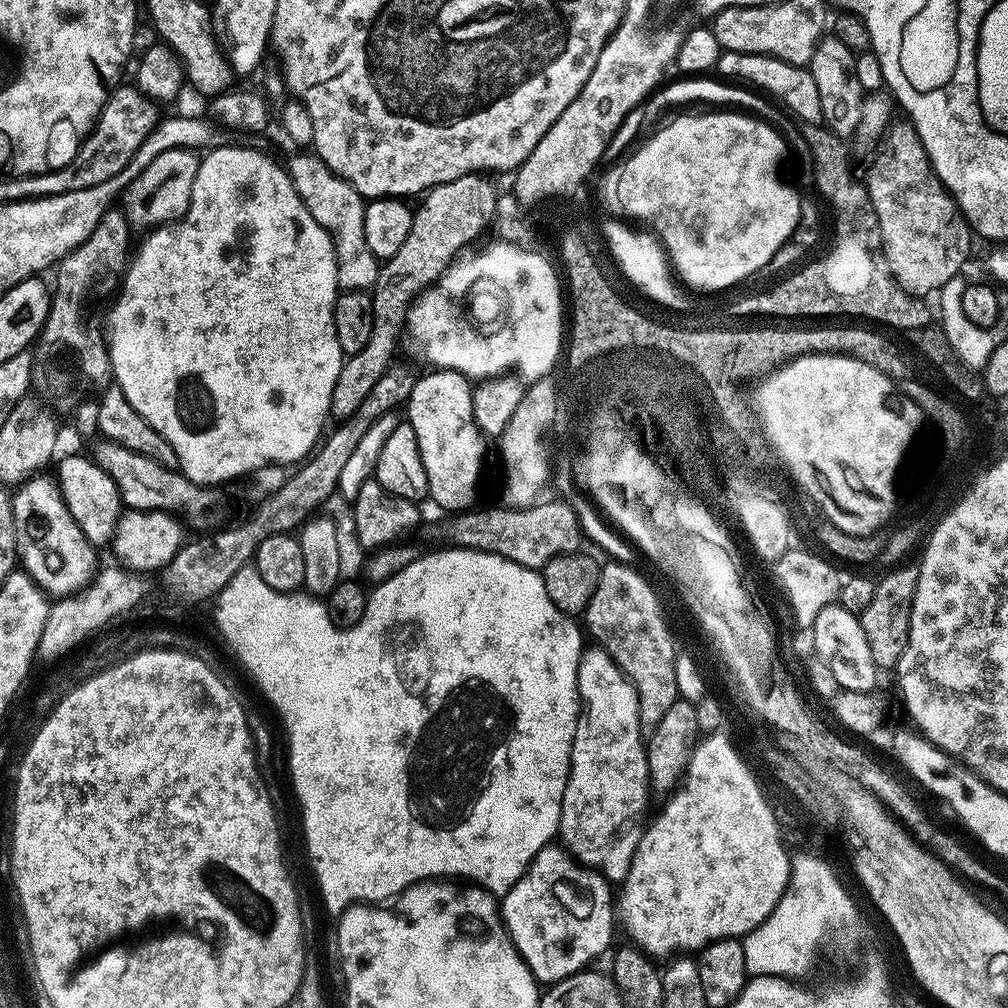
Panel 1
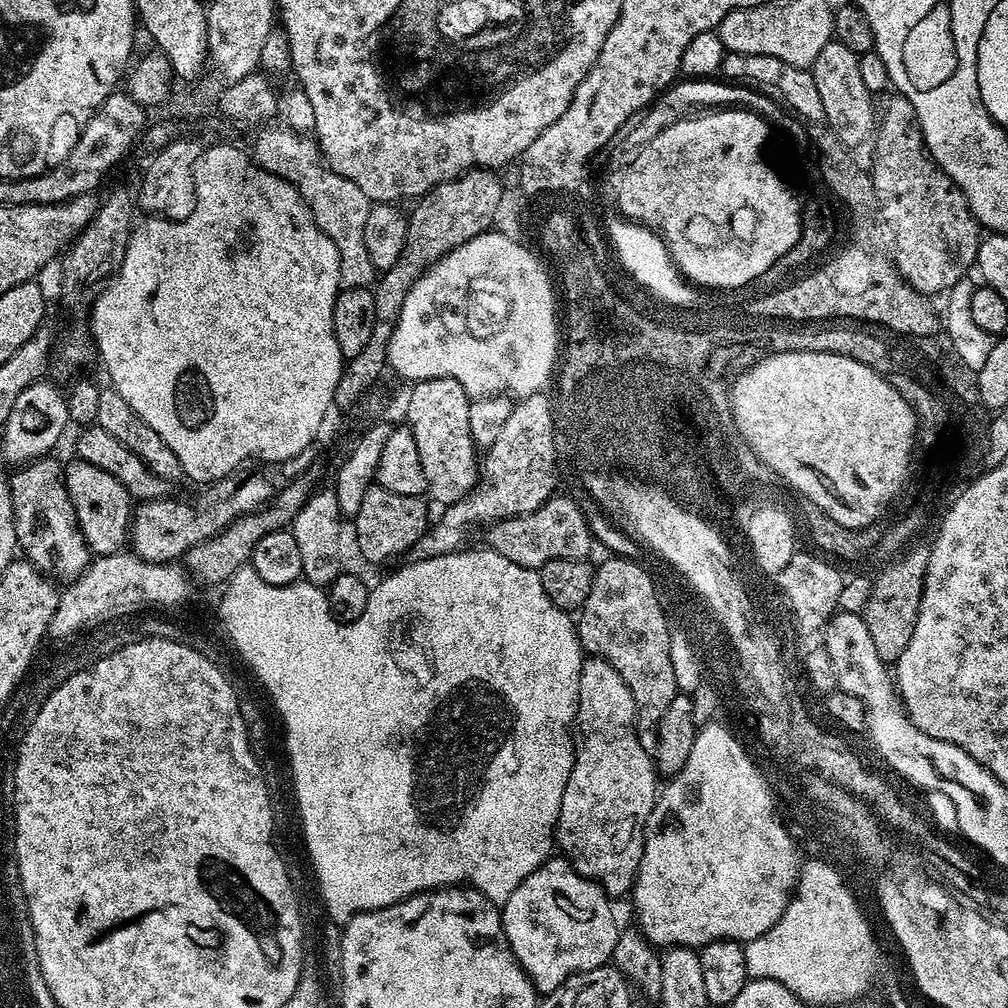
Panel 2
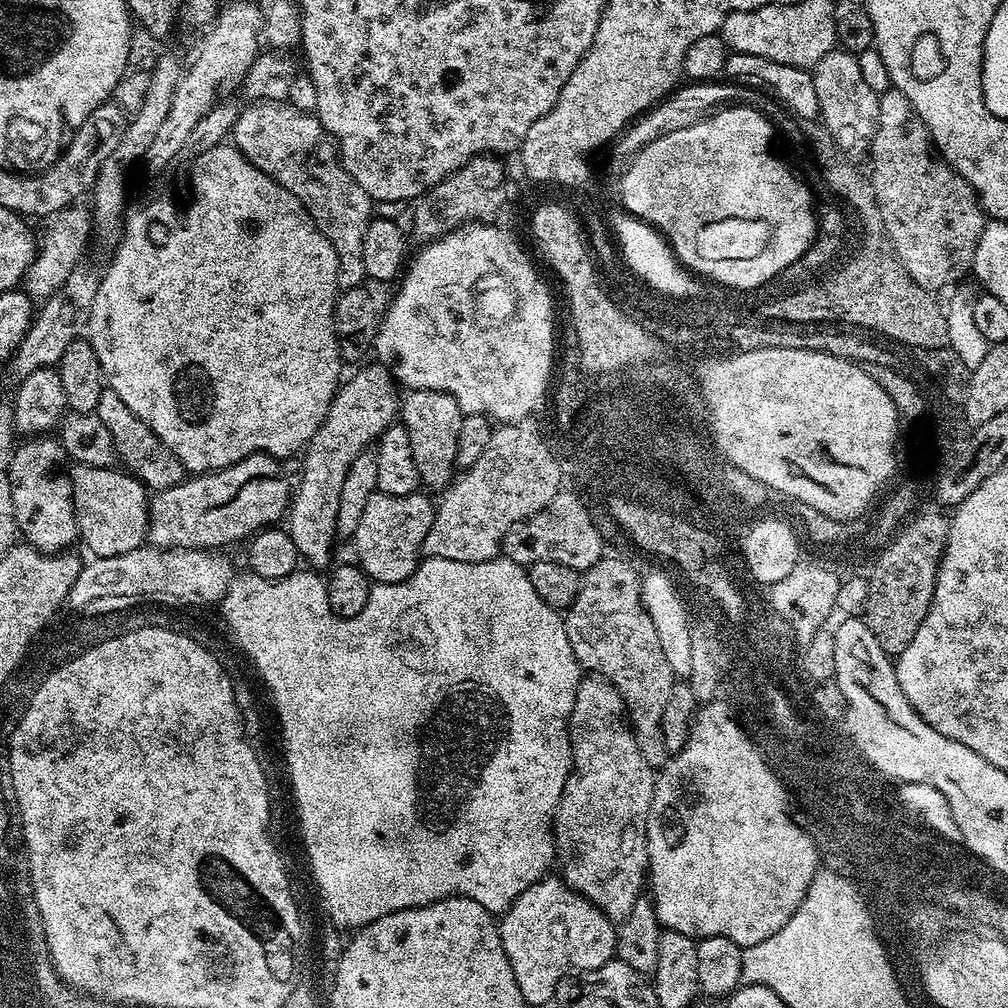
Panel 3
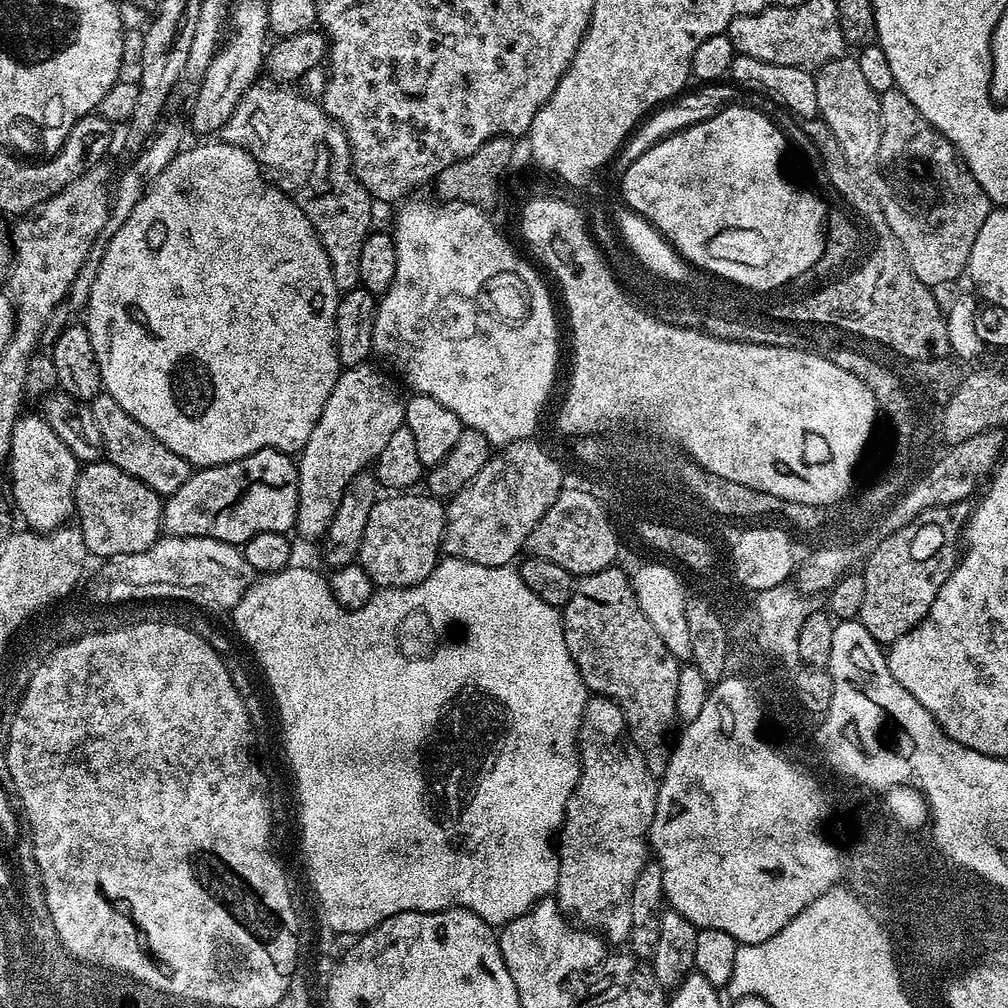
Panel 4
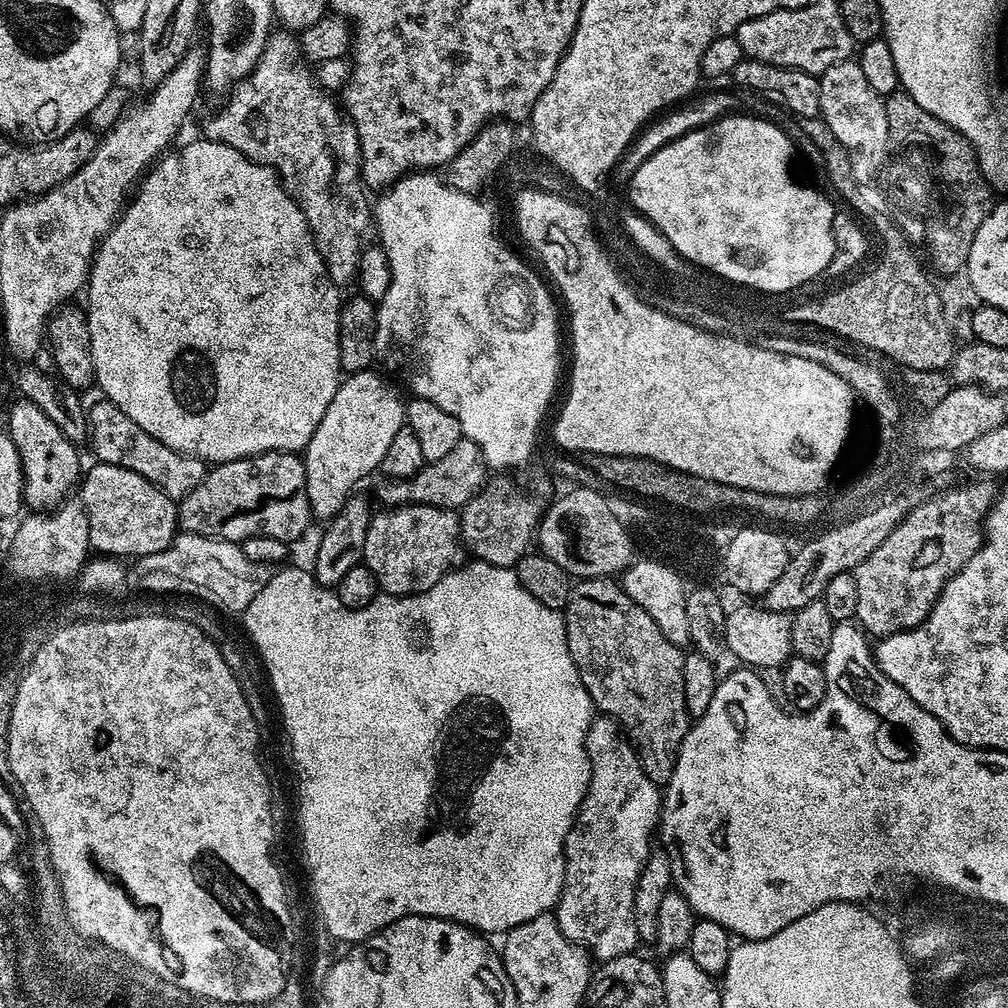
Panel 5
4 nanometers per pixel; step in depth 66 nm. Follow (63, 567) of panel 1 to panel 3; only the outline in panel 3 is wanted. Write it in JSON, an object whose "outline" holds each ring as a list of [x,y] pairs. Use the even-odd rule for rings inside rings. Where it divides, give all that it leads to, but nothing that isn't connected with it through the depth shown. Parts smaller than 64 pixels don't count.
{"outline":[[[28,438],[23,443],[13,451],[10,462],[10,490],[19,535],[23,543],[39,552],[55,554],[71,549],[72,543],[77,543],[78,533],[70,461],[64,447],[56,438]]]}

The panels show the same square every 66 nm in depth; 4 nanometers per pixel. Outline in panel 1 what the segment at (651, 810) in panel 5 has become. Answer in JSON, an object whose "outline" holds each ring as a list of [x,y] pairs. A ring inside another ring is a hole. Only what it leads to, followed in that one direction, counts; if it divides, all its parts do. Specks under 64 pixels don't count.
{"outline":[[[599,646],[585,647],[580,654],[578,690],[582,707],[572,743],[570,774],[562,794],[558,840],[580,863],[601,872],[610,882],[622,882],[628,876],[640,836],[646,827],[644,807],[650,797],[648,750],[640,727],[638,694],[612,655]]]}

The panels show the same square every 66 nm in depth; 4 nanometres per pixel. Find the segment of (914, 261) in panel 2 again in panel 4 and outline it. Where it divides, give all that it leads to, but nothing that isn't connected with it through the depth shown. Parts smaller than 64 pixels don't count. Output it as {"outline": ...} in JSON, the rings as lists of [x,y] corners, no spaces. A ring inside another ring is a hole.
{"outline":[[[900,88],[881,92],[879,98],[882,138],[878,164],[880,168],[884,167],[884,181],[878,193],[880,209],[908,255],[914,274],[918,274],[921,282],[929,288],[936,290],[939,284],[948,284],[965,275],[974,238],[978,238],[978,230],[982,230],[982,222],[986,222],[994,205],[982,186],[978,186],[974,174],[970,174],[964,165],[964,159],[958,155],[956,147],[916,109],[914,102],[910,102]]]}

